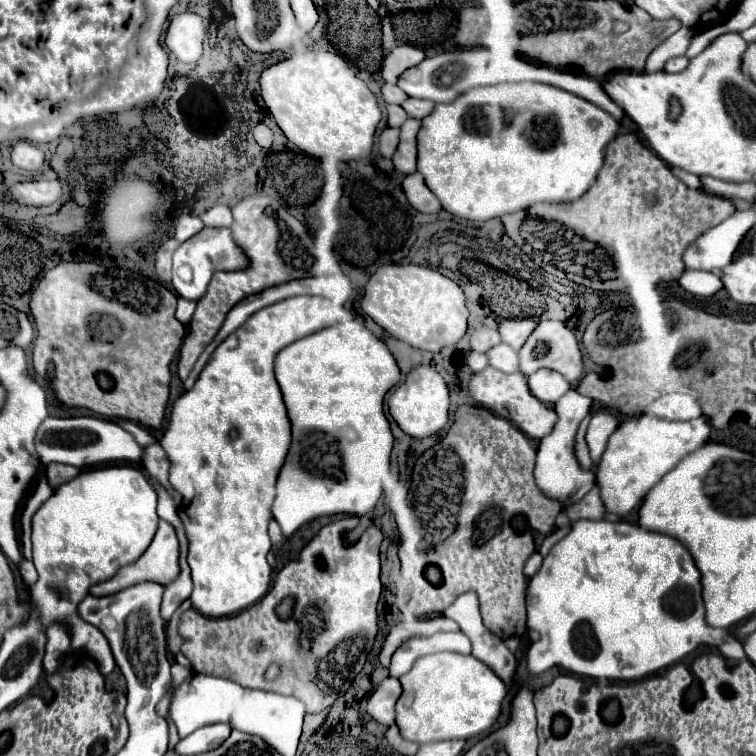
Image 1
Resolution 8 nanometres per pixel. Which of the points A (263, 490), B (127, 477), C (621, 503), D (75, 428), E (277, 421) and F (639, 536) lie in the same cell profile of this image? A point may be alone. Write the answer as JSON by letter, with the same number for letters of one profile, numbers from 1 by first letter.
{"A":1,"B":2,"C":3,"D":4,"E":1,"F":5}

